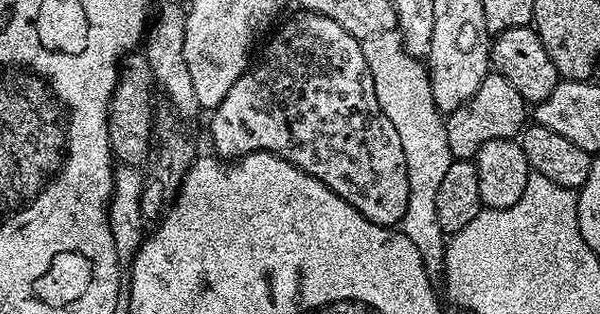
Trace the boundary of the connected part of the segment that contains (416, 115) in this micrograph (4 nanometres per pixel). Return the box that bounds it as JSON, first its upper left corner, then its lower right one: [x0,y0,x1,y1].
[362,30,453,281]

